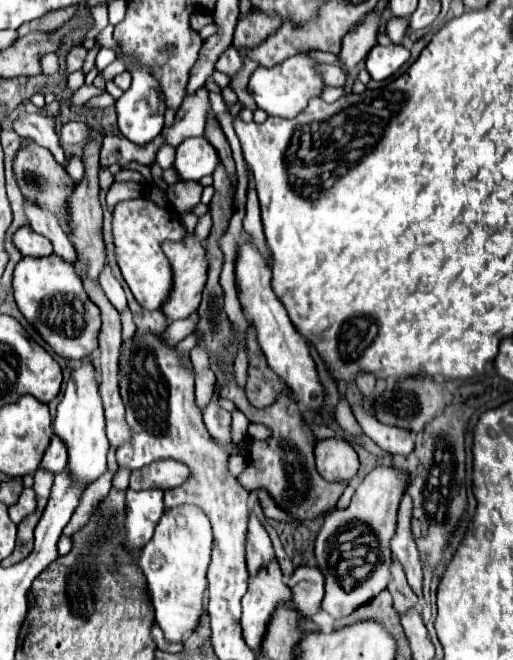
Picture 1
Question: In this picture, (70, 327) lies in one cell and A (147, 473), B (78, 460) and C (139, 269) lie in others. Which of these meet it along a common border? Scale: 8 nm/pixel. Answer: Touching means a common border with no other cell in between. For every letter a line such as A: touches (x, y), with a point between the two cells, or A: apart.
A: apart
B: touches (86, 356)
C: apart

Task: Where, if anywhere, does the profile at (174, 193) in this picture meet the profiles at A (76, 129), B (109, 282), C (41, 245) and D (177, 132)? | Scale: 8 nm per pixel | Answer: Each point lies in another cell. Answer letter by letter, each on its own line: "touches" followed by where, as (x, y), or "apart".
A: apart
B: apart
C: apart
D: apart

